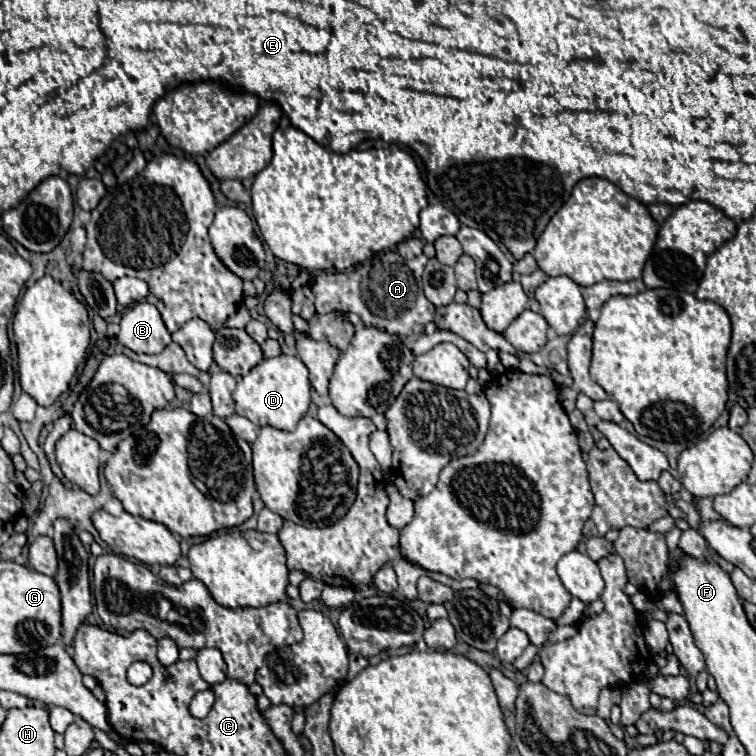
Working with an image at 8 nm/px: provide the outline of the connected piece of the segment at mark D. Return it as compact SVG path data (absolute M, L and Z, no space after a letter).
M279 355L273 359L263 359L261 365L239 377L237 389L233 391L233 401L237 415L245 415L259 427L271 425L281 431L293 431L311 403L309 371L299 357Z

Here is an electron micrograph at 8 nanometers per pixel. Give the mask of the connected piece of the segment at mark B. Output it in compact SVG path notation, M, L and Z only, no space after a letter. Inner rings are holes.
M141 301L127 309L119 325L121 331L117 339L135 353L155 355L171 343L171 335L161 319L161 313L147 301Z

